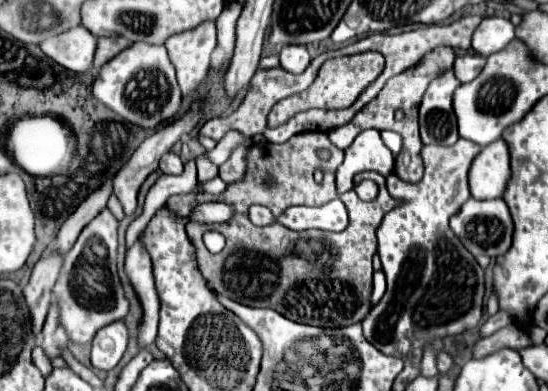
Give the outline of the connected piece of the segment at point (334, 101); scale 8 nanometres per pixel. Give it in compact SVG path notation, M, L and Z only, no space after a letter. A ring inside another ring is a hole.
M364 52L364 54L354 54L354 56L340 56L340 58L330 58L322 64L316 80L306 88L302 94L294 94L286 100L280 100L268 114L268 124L270 128L284 124L290 120L294 114L310 108L346 108L350 106L358 94L382 72L384 68L384 58L378 52Z

